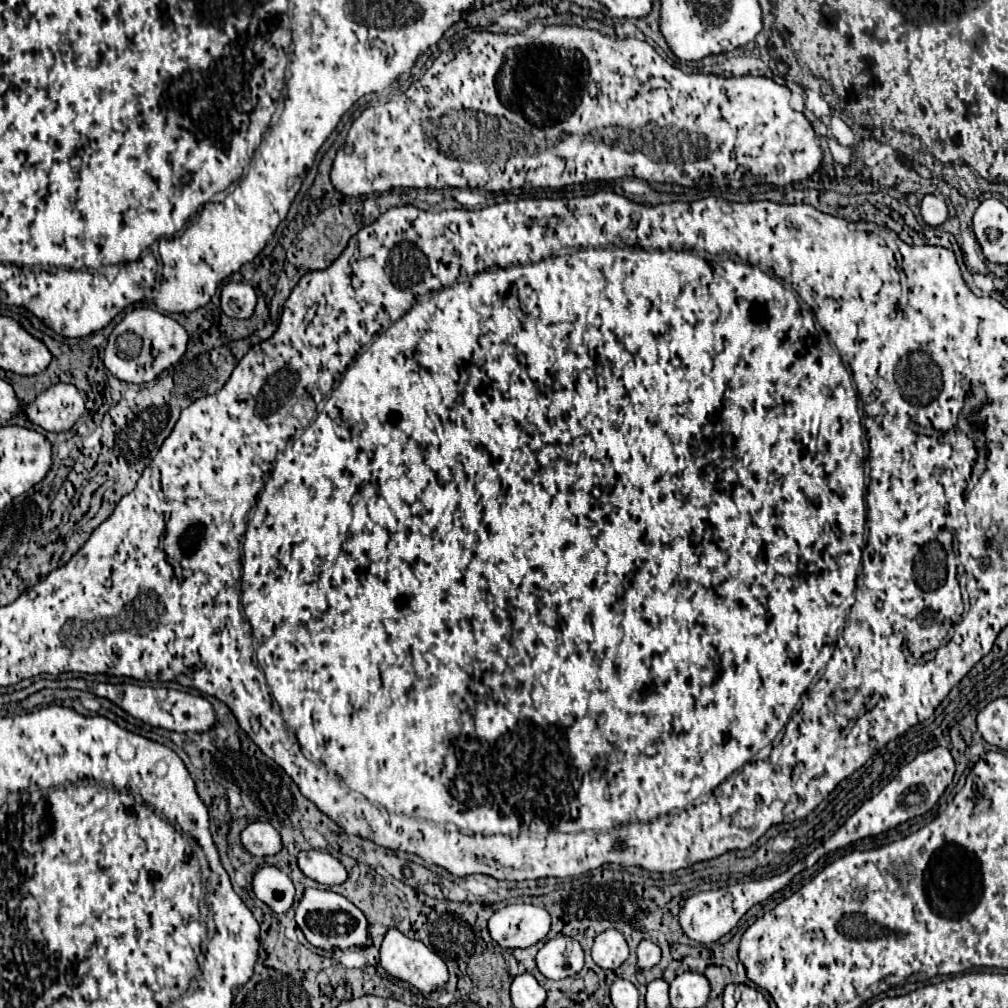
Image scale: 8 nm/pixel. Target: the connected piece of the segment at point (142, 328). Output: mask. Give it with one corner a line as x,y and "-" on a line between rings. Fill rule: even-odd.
135,308
111,332
103,364
115,378
123,382
129,384
153,382
163,370
181,360
181,356
187,350
187,340
189,336
185,328
171,316
165,316
153,308

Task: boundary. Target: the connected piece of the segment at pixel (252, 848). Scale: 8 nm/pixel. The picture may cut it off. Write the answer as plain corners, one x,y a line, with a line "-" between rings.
251,822
241,832
241,842
245,850
253,856
271,856
281,848
281,836
269,822

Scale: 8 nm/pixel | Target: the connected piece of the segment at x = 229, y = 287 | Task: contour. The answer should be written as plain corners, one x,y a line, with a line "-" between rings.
225,284
221,292
221,310
231,318
249,318
255,310
257,296
249,284

